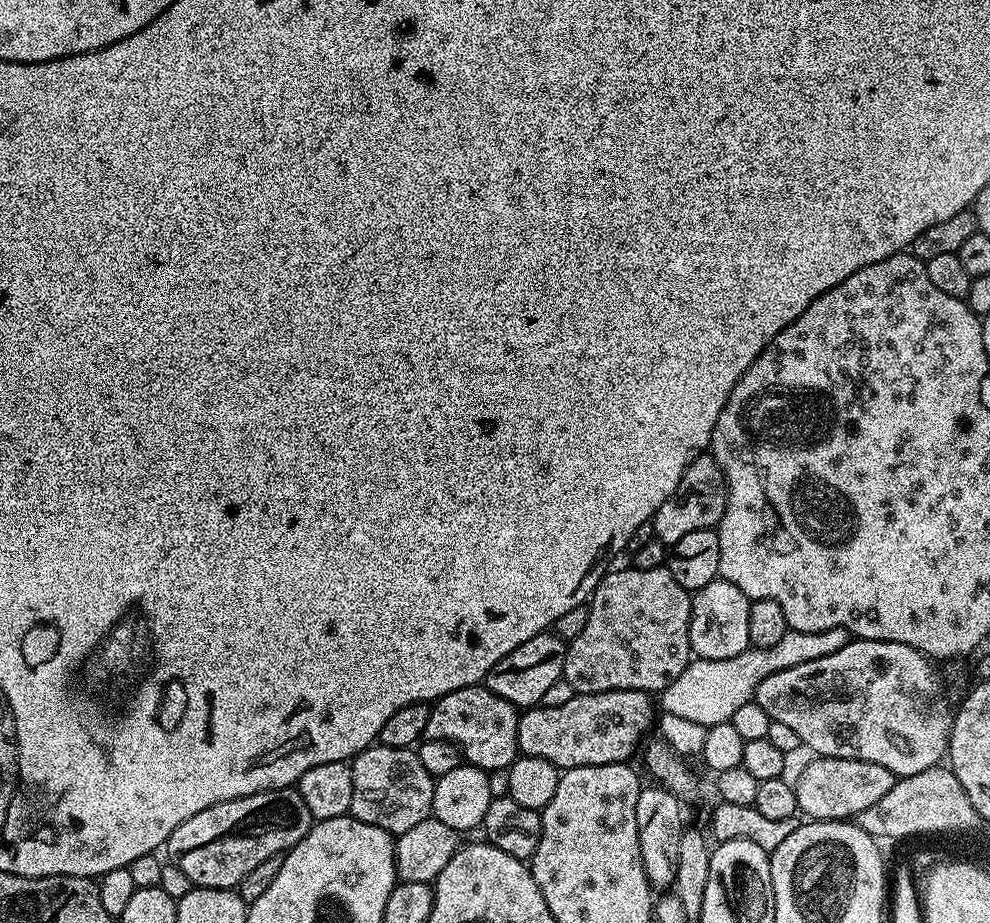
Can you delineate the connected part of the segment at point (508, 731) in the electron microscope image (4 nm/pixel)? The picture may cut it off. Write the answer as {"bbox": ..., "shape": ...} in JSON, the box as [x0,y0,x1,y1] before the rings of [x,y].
{"bbox":[425,686,520,773],"shape":[[[473,686],[454,690],[440,697],[430,707],[430,722],[426,722],[425,737],[429,741],[444,740],[455,744],[467,763],[490,773],[499,768],[509,768],[516,760],[518,746],[518,722],[520,712],[515,704],[498,698],[490,689]]]}

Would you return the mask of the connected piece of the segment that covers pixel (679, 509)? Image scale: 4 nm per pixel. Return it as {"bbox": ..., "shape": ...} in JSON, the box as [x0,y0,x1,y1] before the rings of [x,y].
{"bbox":[652,454,728,546],"shape":[[[710,454],[694,458],[694,462],[686,466],[686,474],[682,474],[682,482],[678,482],[674,494],[670,494],[670,498],[666,498],[652,516],[656,539],[665,546],[671,546],[686,538],[686,534],[694,534],[694,530],[715,529],[726,510],[727,501],[728,483],[722,474],[722,466],[718,466]]]}

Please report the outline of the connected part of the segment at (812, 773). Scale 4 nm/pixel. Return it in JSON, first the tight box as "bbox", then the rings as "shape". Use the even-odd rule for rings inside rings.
{"bbox":[794,756,897,821],"shape":[[[816,756],[794,780],[796,806],[801,813],[805,812],[809,821],[843,820],[855,818],[862,814],[874,802],[879,802],[890,788],[896,784],[897,776],[886,766],[878,766],[865,760],[847,760],[833,756]]]}

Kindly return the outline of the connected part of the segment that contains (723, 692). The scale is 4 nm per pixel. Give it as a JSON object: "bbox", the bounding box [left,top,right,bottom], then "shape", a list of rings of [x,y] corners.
{"bbox":[658,628,850,725],"shape":[[[831,628],[825,632],[793,632],[782,634],[782,642],[769,648],[753,648],[749,646],[745,652],[734,658],[721,660],[693,659],[659,693],[658,704],[664,712],[675,714],[685,725],[727,724],[732,719],[734,710],[746,706],[746,702],[754,699],[756,687],[762,678],[770,678],[770,674],[778,674],[778,670],[790,670],[790,666],[802,666],[802,662],[814,662],[814,658],[826,658],[826,654],[834,654],[834,650],[842,650],[849,642],[850,634],[844,628]]]}

